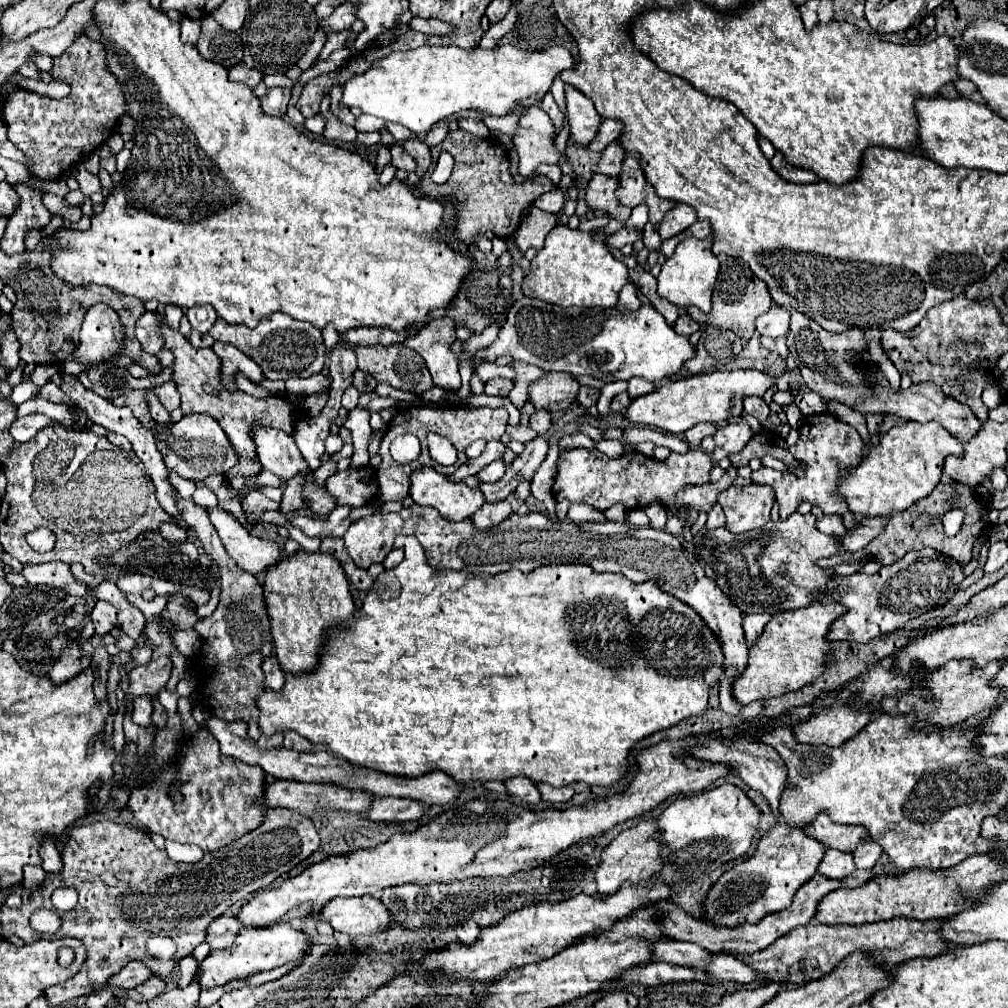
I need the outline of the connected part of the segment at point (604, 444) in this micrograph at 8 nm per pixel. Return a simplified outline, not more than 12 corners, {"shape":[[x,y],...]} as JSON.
{"shape":[[603,439],[596,449],[610,458],[623,454],[624,445],[615,439]]}

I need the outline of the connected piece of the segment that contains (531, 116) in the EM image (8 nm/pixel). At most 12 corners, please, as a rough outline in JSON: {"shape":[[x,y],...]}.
{"shape":[[530,107],[518,119],[512,143],[518,173],[560,161],[550,117]]}

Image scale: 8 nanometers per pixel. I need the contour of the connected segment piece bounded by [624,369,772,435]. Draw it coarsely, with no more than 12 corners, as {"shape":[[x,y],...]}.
{"shape":[[702,373],[632,399],[624,417],[672,435],[738,417],[772,377]]}

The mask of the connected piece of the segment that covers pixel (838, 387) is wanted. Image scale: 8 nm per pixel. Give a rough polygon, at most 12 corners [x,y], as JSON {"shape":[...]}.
{"shape":[[798,311],[786,337],[804,383],[864,415],[936,421],[962,443],[982,425],[934,383],[892,391],[864,333]]}

